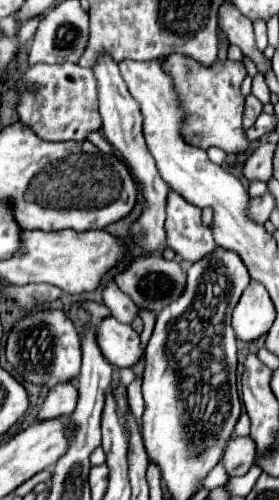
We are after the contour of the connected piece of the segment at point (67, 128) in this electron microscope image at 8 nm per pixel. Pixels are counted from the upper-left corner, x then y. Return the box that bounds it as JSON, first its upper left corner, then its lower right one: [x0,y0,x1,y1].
[17,63,101,141]

